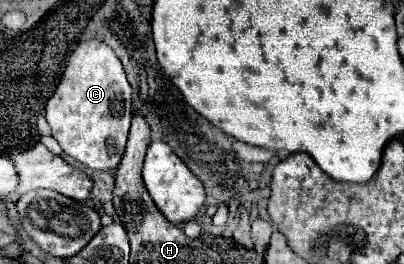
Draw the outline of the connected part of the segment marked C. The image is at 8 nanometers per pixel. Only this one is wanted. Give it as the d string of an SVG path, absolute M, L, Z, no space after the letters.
M81 42L67 60L57 90L45 106L45 118L65 154L93 170L117 168L133 118L131 86L115 52L99 42Z

